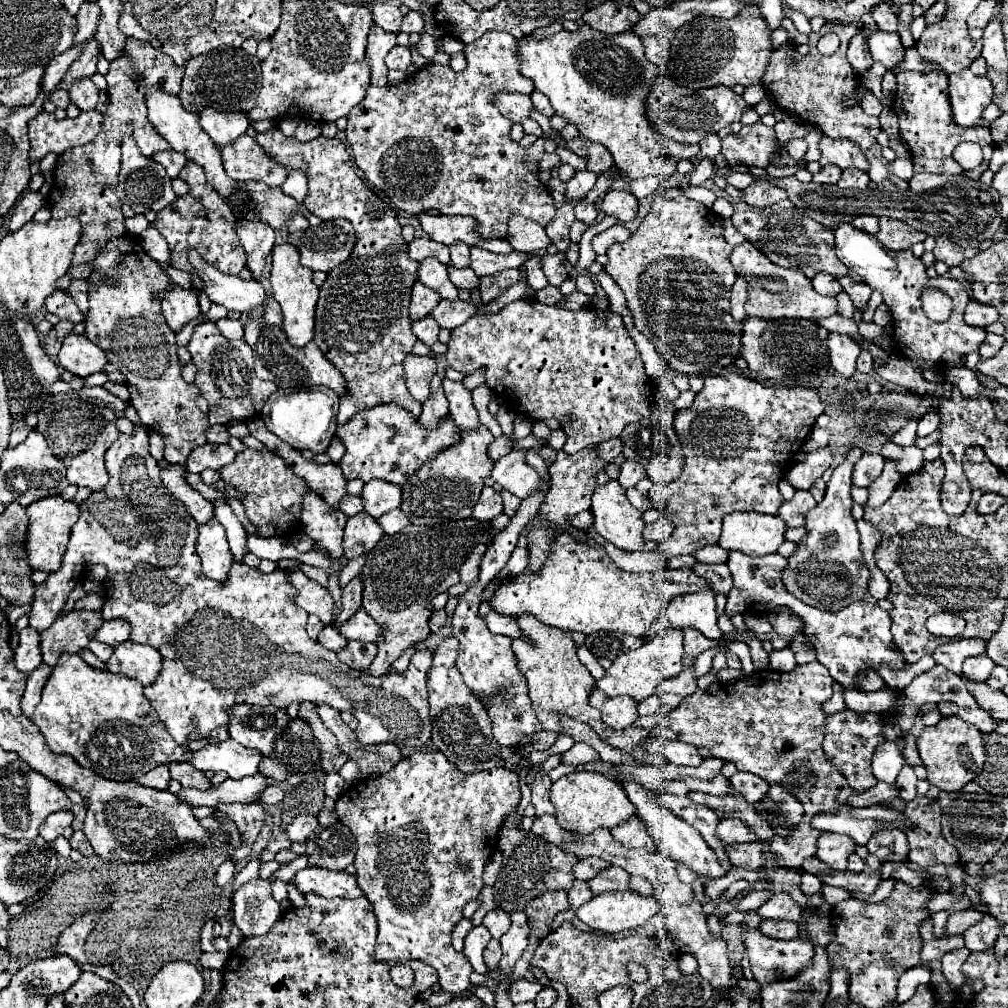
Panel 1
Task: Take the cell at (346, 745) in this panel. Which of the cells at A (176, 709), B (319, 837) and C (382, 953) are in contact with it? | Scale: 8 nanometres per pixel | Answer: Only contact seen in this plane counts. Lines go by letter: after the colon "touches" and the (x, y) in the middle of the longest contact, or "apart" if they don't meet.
A: touches (375, 742)
B: apart
C: touches (383, 772)

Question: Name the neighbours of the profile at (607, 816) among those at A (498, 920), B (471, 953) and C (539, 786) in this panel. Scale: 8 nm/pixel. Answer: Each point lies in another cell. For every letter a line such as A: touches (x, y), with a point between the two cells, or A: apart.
A: apart
B: apart
C: touches (550, 799)

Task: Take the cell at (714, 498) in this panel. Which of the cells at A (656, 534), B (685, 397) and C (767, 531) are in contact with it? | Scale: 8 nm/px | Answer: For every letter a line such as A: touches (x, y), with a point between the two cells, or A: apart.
A: touches (673, 527)
B: touches (689, 406)
C: touches (740, 511)

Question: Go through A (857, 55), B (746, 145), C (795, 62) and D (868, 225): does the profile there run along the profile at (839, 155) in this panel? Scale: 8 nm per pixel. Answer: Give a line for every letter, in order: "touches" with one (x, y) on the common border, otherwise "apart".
A: apart
B: apart
C: touches (855, 143)
D: apart

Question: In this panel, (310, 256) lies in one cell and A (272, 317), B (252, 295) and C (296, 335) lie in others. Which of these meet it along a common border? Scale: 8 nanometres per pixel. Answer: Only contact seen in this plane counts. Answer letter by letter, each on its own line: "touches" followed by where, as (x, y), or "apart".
A: apart
B: apart
C: touches (299, 256)

